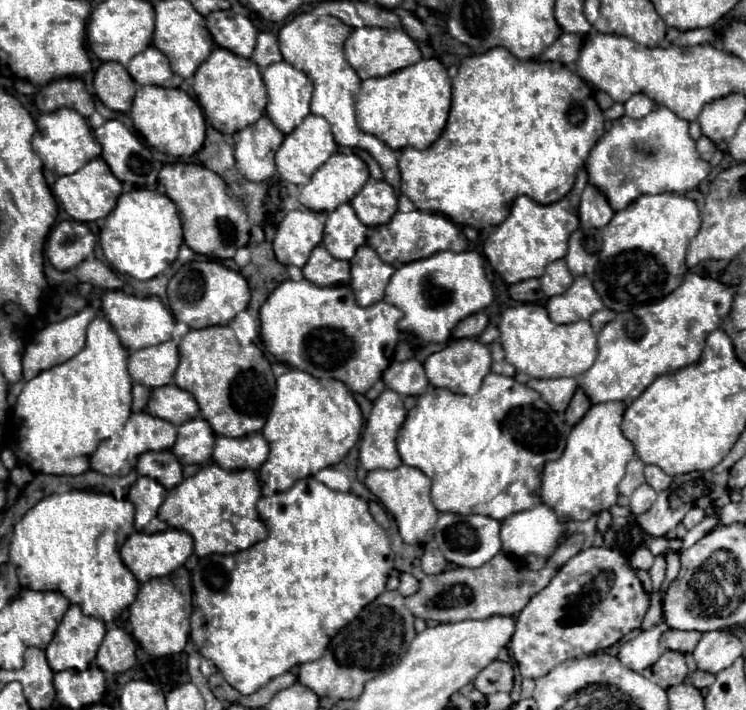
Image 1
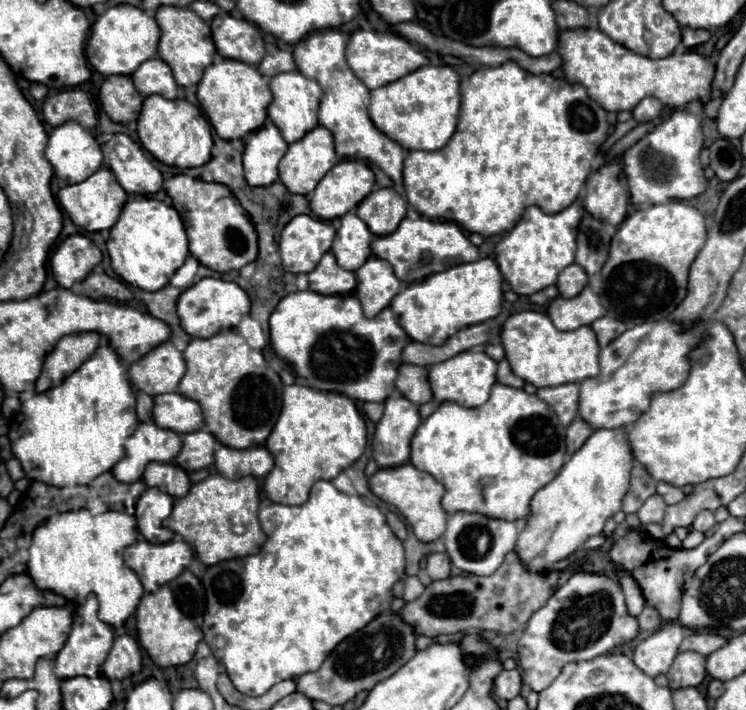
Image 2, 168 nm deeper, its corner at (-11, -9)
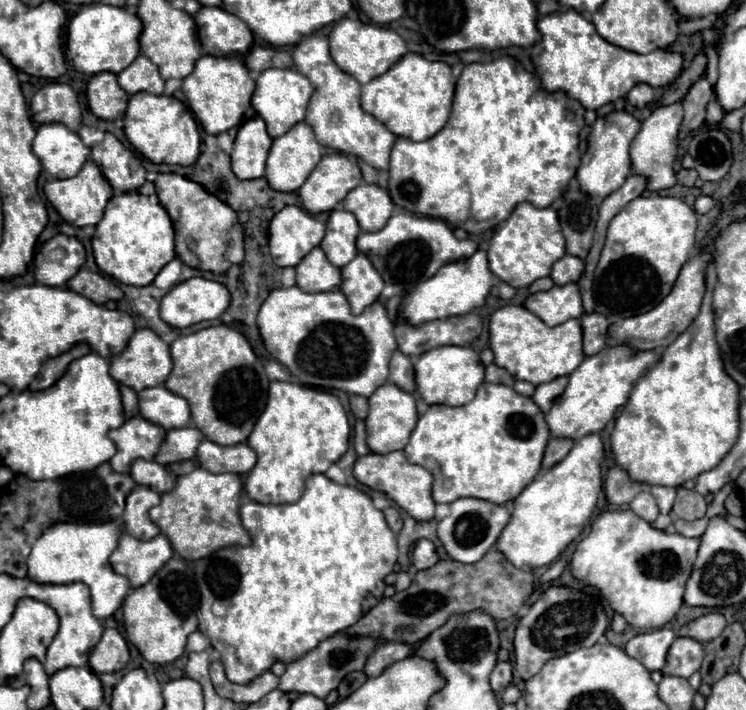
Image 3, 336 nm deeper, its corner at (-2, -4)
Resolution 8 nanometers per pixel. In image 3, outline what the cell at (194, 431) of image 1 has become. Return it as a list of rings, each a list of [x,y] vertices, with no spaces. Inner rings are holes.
[[[193,426],[169,430],[159,452],[155,454],[155,460],[163,466],[181,462],[181,460],[191,460],[191,458],[195,458],[195,452],[197,452],[201,440],[203,440],[203,434]]]

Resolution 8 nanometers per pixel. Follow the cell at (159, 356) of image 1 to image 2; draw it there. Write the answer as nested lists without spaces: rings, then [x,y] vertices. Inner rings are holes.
[[[172,341],[158,345],[140,361],[132,363],[128,369],[132,385],[136,385],[136,389],[152,397],[162,393],[174,393],[184,373],[186,373],[184,355],[172,345]]]

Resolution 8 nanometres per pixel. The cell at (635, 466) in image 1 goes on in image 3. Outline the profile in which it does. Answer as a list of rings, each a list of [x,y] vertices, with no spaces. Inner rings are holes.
[[[619,466],[609,468],[607,476],[605,476],[605,494],[607,494],[607,502],[623,506],[629,504],[645,486],[639,482],[633,482],[625,470],[621,470]]]

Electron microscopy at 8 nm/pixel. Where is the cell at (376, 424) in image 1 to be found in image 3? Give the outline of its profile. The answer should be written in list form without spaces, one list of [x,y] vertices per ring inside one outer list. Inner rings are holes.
[[[387,382],[369,396],[369,416],[365,420],[365,426],[367,426],[367,444],[371,452],[387,454],[403,450],[415,424],[417,424],[417,408],[415,408],[415,398],[409,392]]]

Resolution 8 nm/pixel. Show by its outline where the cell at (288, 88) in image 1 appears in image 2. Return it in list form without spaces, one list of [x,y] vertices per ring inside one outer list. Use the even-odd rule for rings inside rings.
[[[300,71],[278,73],[276,77],[270,79],[270,89],[274,99],[272,99],[272,105],[268,107],[268,117],[282,131],[288,143],[302,139],[308,131],[312,131],[318,125],[318,105],[320,105],[322,89],[316,81],[304,77]]]

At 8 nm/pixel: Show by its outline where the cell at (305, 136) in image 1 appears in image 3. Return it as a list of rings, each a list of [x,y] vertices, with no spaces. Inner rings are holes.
[[[299,122],[289,132],[285,132],[283,136],[273,140],[271,152],[267,156],[265,178],[267,178],[269,186],[273,190],[277,190],[277,192],[295,192],[307,180],[307,176],[311,174],[315,164],[321,160],[321,156],[323,156],[321,154],[321,146],[315,140],[315,134],[311,132],[311,126],[305,124],[305,122]]]

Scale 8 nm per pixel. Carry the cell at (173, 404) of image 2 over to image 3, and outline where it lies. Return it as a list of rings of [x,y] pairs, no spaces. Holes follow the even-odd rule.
[[[165,386],[145,388],[137,396],[139,396],[139,410],[145,420],[163,426],[165,430],[189,426],[191,412],[187,400],[169,392]]]

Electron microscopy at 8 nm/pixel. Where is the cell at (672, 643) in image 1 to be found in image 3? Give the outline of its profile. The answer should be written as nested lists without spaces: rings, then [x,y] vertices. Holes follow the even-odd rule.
[[[709,612],[705,616],[685,624],[679,630],[679,636],[691,636],[691,638],[705,644],[705,642],[715,640],[723,632],[725,626],[727,626],[727,622],[725,622],[725,616],[721,612]]]

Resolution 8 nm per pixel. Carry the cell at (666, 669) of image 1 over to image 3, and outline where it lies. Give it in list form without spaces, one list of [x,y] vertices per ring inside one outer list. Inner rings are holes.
[[[677,638],[667,652],[667,664],[663,668],[663,674],[689,678],[693,672],[699,670],[701,660],[703,660],[701,642],[693,638]]]

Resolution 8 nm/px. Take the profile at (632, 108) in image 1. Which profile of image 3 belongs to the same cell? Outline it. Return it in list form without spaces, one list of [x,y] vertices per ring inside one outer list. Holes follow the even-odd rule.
[[[637,84],[633,90],[627,94],[627,102],[635,108],[645,108],[655,96],[655,90],[649,84]]]

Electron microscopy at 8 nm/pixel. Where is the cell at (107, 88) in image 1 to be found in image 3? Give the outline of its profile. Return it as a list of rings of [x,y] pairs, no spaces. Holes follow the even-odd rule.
[[[111,72],[95,74],[87,84],[87,102],[91,112],[103,120],[115,120],[127,110],[127,92],[119,88],[117,76]]]

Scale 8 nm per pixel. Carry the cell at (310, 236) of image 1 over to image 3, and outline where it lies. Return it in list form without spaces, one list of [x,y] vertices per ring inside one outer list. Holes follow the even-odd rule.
[[[299,206],[277,212],[269,224],[269,252],[277,266],[297,266],[323,240],[325,222]]]

